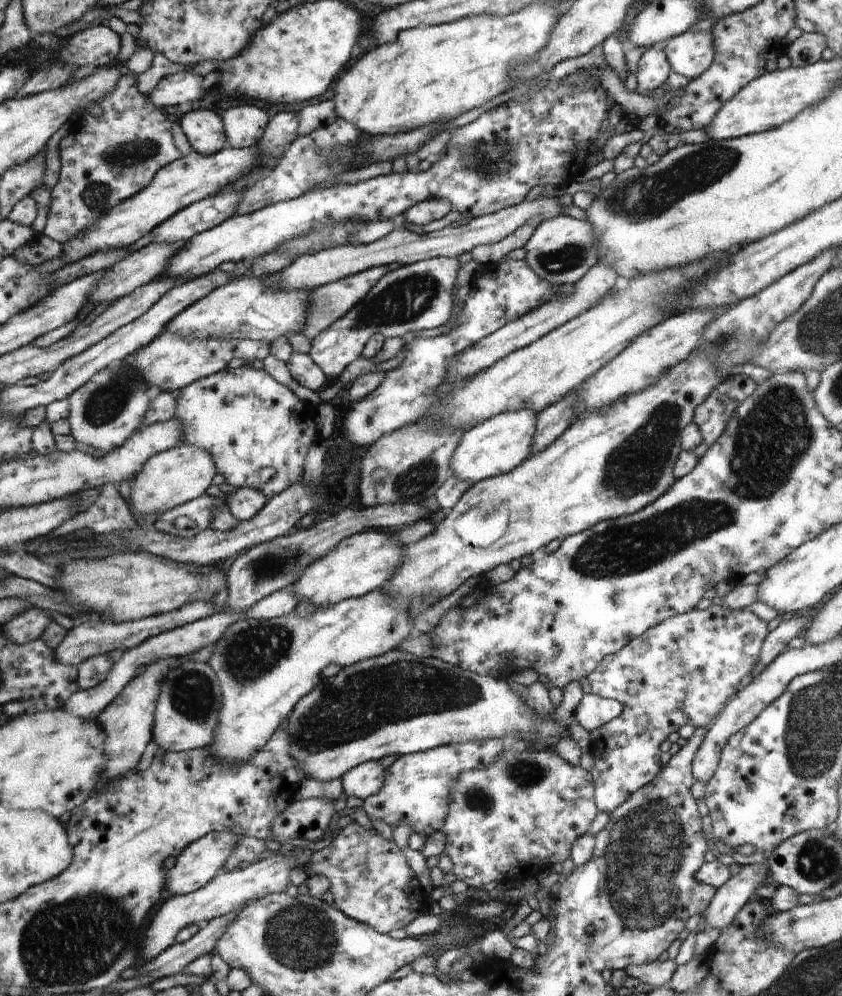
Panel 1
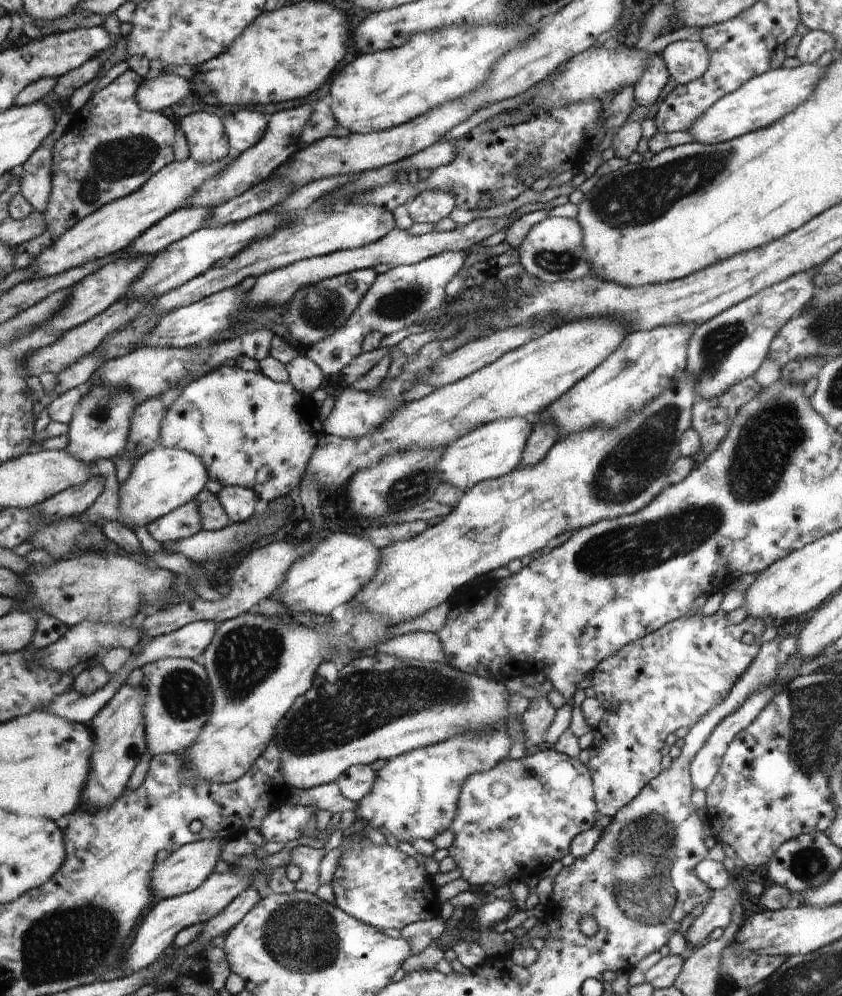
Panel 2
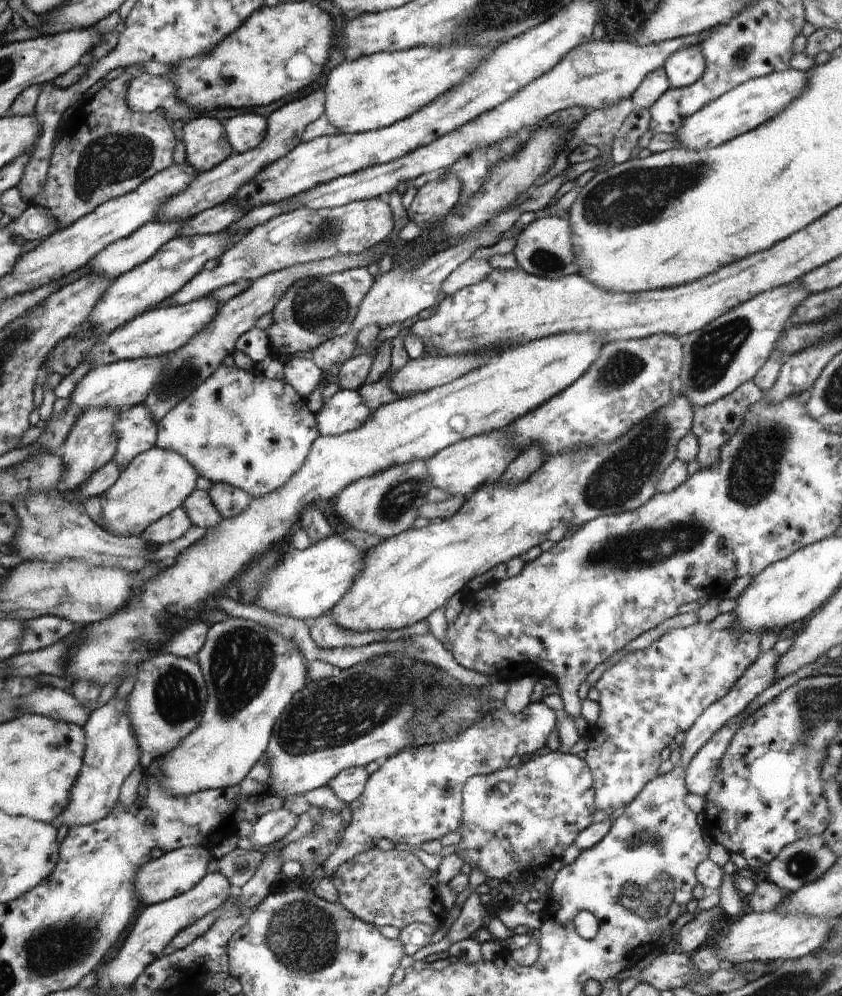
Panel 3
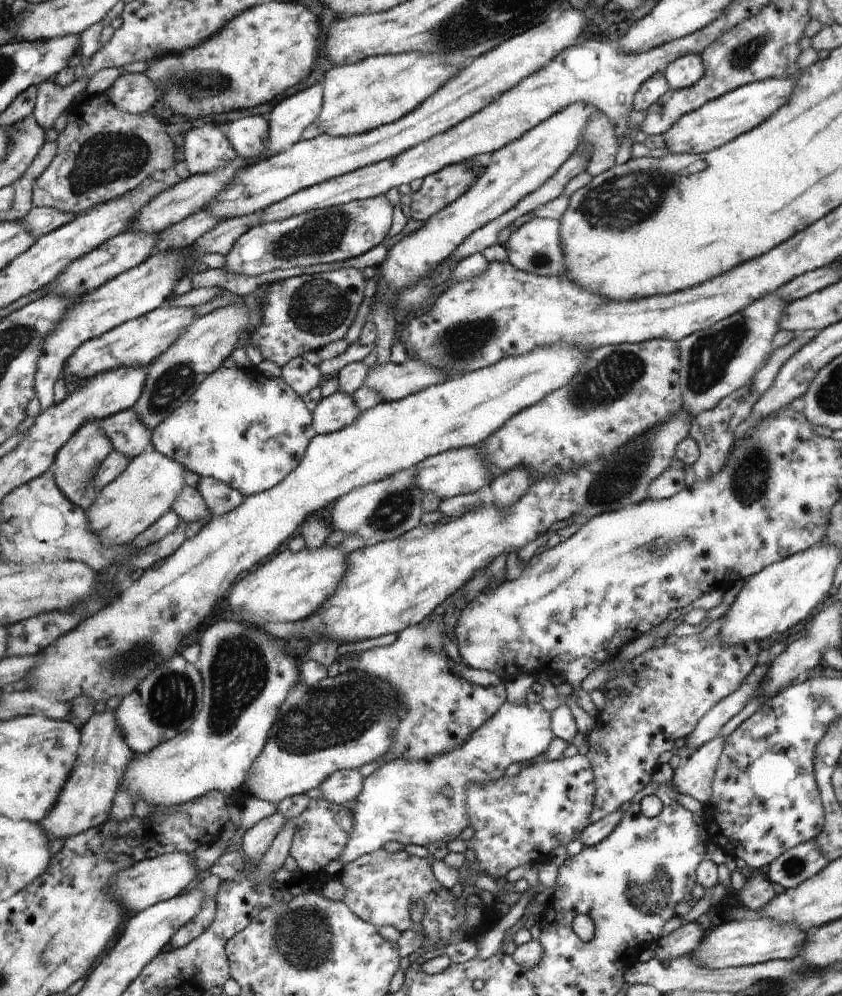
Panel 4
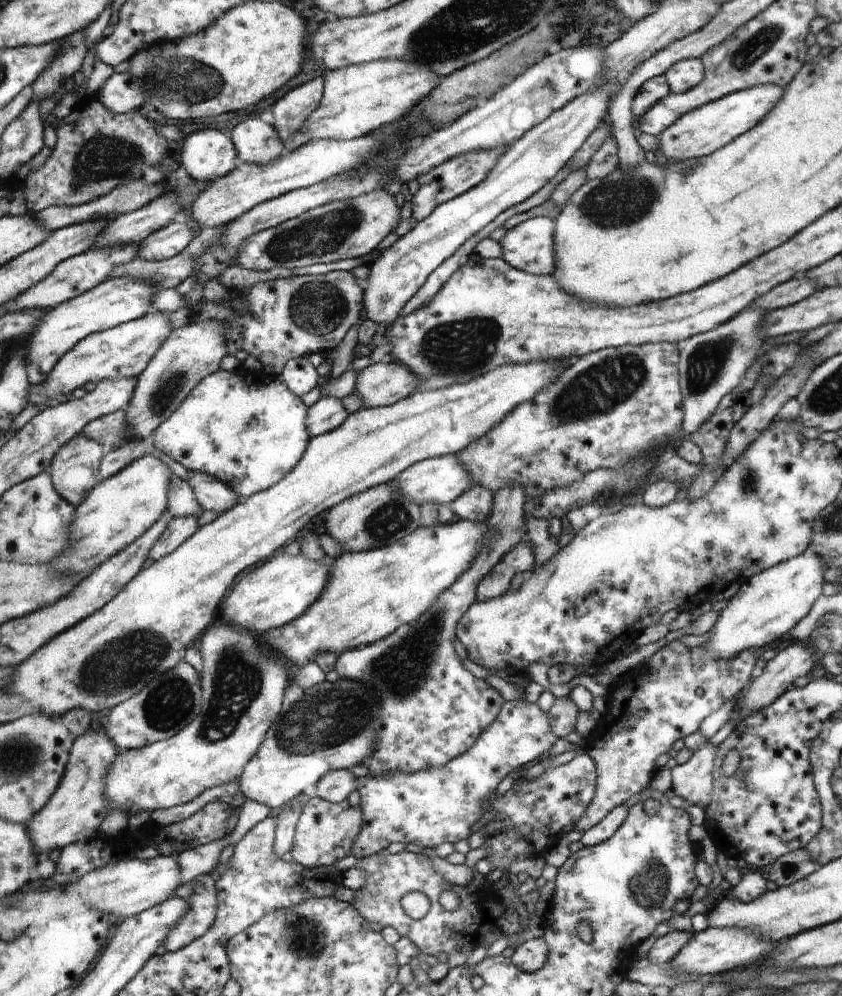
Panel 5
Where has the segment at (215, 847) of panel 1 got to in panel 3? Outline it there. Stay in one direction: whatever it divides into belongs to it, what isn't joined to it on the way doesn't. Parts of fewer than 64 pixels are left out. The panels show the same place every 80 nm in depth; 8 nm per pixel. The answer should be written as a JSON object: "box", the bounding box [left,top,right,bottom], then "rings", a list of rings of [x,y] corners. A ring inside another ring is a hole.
{"box":[136,847,212,906],"rings":[[[182,847],[146,863],[140,868],[136,880],[136,892],[142,899],[143,906],[161,903],[190,891],[205,878],[210,858],[212,858],[212,849],[208,847]]]}

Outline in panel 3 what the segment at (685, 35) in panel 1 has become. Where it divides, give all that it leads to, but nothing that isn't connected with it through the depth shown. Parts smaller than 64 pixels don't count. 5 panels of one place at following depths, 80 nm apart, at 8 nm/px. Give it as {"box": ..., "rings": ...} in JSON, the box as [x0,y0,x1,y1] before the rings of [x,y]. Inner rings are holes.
{"box":[663,45,706,89],"rings":[[[690,45],[675,52],[663,64],[670,86],[675,89],[694,84],[706,70],[702,47]]]}

